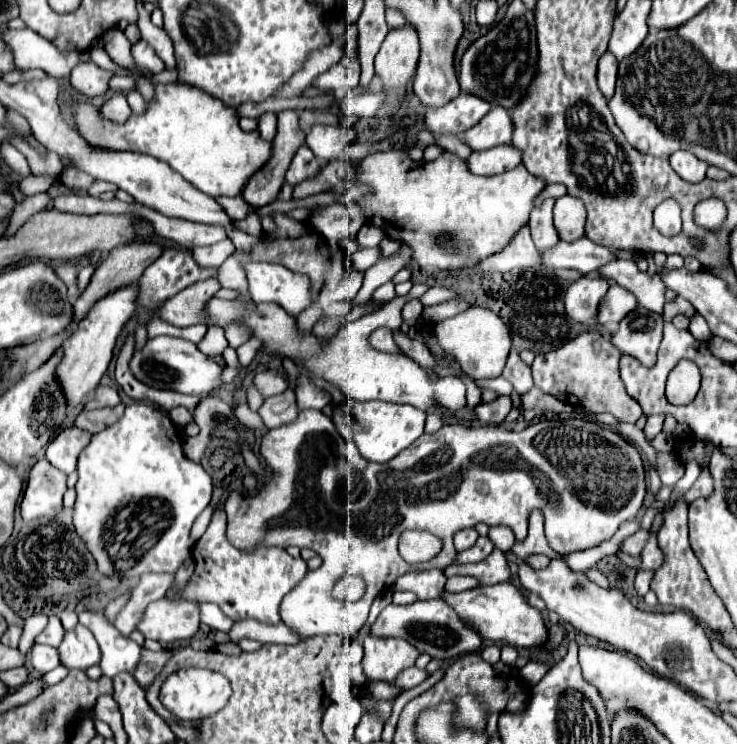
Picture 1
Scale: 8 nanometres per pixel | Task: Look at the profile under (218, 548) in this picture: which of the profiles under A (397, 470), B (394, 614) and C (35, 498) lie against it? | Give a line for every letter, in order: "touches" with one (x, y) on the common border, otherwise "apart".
A: touches (254, 549)
B: apart
C: apart

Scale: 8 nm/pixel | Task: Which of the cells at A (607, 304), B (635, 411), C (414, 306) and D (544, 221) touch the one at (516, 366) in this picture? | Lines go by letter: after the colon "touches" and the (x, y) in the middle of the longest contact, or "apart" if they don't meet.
A: apart
B: touches (532, 376)
C: apart
D: apart

